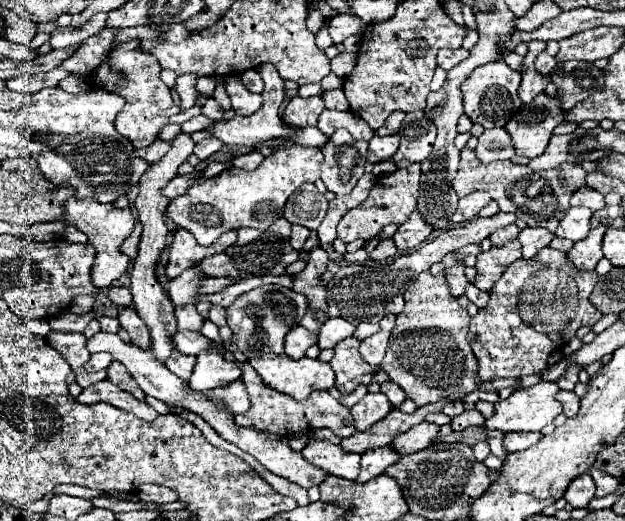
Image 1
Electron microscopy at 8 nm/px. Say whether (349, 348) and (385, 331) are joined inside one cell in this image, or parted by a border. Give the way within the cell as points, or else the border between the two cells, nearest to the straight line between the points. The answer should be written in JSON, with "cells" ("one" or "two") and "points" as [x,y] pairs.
{"cells":"two","points":[[360,342],[359,351],[361,352],[363,359],[367,363],[370,363],[371,365],[380,366]]}

